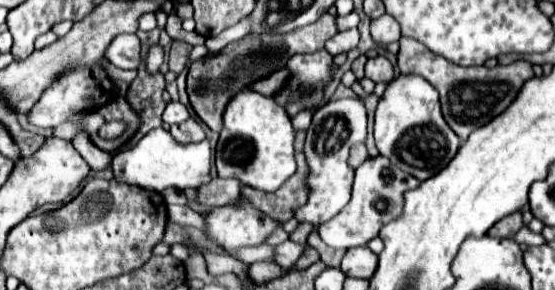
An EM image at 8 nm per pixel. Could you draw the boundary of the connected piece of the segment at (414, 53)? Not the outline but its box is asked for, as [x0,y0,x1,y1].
[398,37,534,141]

